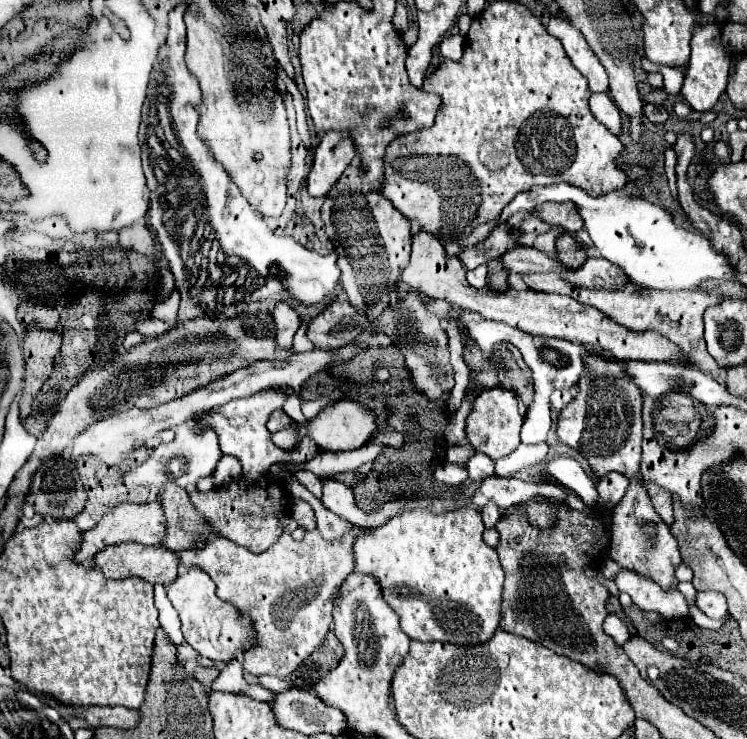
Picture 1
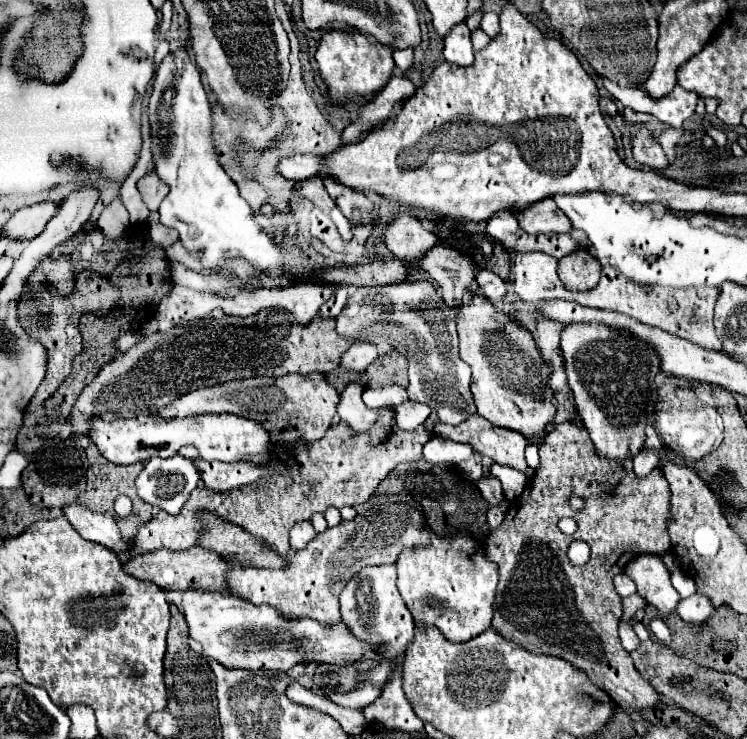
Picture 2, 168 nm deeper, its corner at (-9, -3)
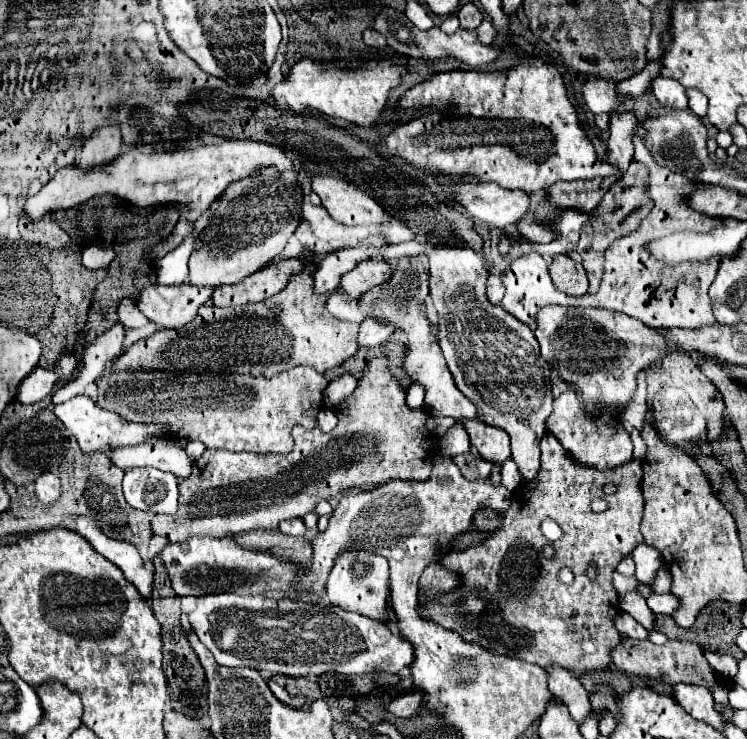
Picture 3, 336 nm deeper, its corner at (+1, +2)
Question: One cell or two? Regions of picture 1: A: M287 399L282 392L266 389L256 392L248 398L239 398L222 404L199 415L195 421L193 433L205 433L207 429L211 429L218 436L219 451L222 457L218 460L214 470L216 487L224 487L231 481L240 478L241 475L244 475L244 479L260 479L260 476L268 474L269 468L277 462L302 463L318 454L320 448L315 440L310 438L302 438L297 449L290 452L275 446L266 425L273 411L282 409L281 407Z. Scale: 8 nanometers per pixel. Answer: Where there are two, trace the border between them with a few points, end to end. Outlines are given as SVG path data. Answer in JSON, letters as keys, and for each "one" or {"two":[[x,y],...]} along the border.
{"A":{"two":[[222,456],[232,455],[239,462],[242,474]]}}

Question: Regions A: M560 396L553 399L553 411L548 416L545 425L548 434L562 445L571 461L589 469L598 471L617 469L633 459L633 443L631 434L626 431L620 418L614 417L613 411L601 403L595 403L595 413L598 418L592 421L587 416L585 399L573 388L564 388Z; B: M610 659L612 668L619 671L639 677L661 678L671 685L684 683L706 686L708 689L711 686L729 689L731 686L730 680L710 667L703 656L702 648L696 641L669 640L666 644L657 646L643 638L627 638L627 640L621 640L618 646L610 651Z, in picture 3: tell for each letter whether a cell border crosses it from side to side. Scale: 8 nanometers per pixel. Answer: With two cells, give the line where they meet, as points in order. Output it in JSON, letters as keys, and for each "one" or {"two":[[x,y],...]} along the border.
{"A":"one","B":"one"}

